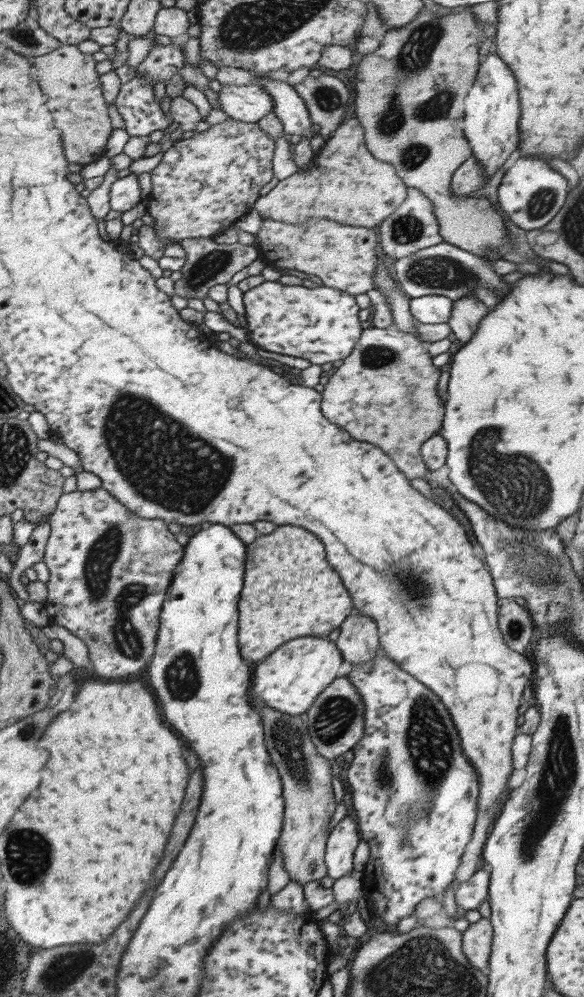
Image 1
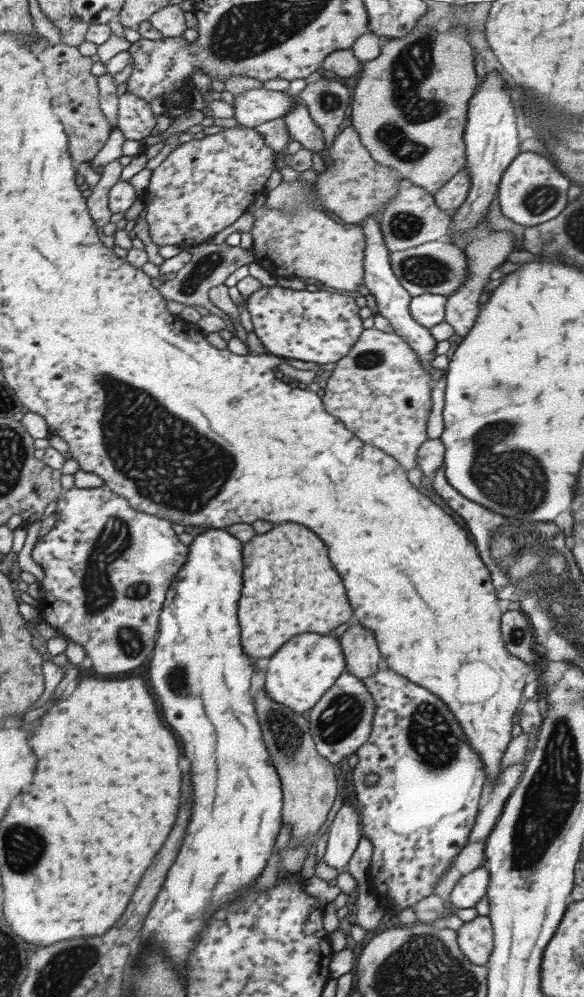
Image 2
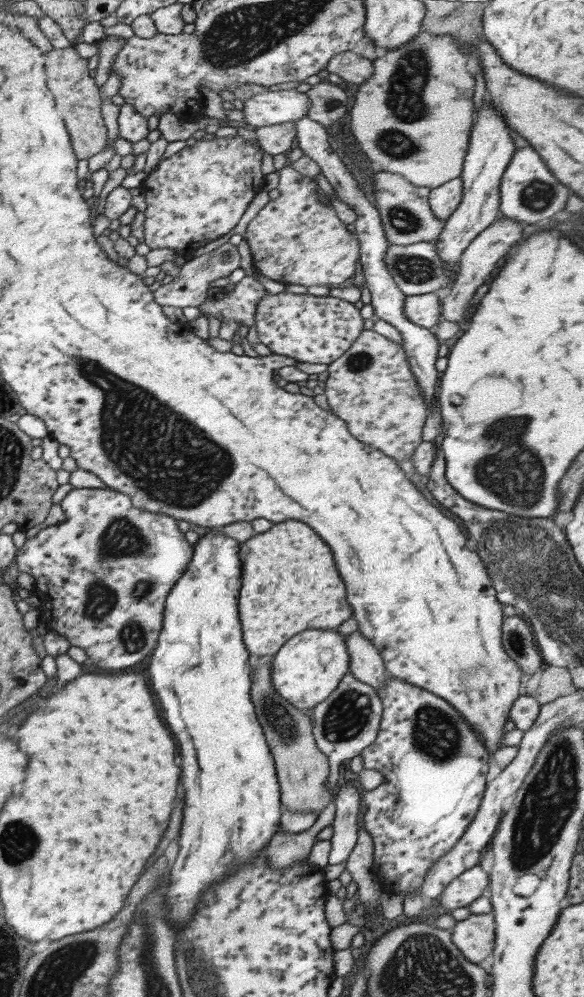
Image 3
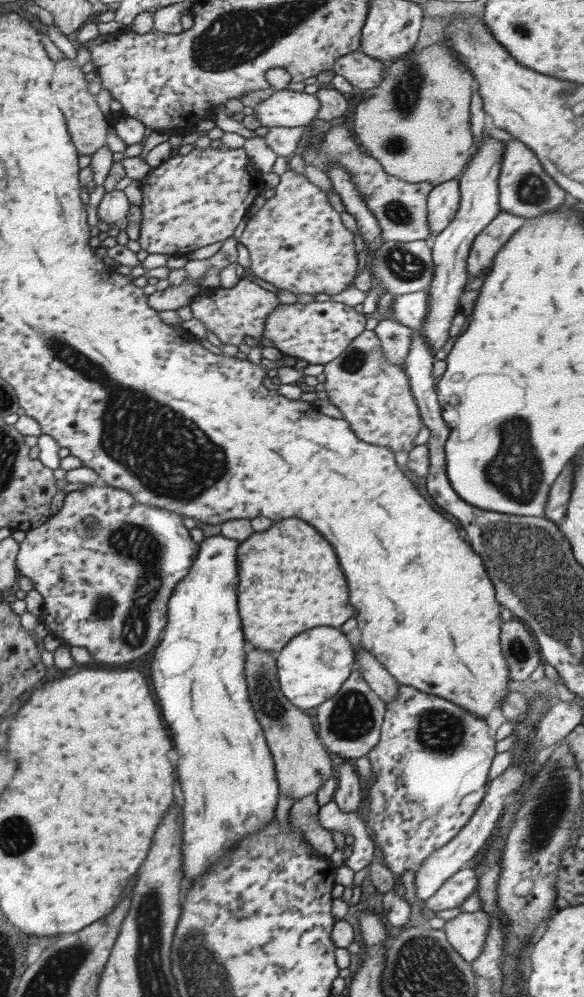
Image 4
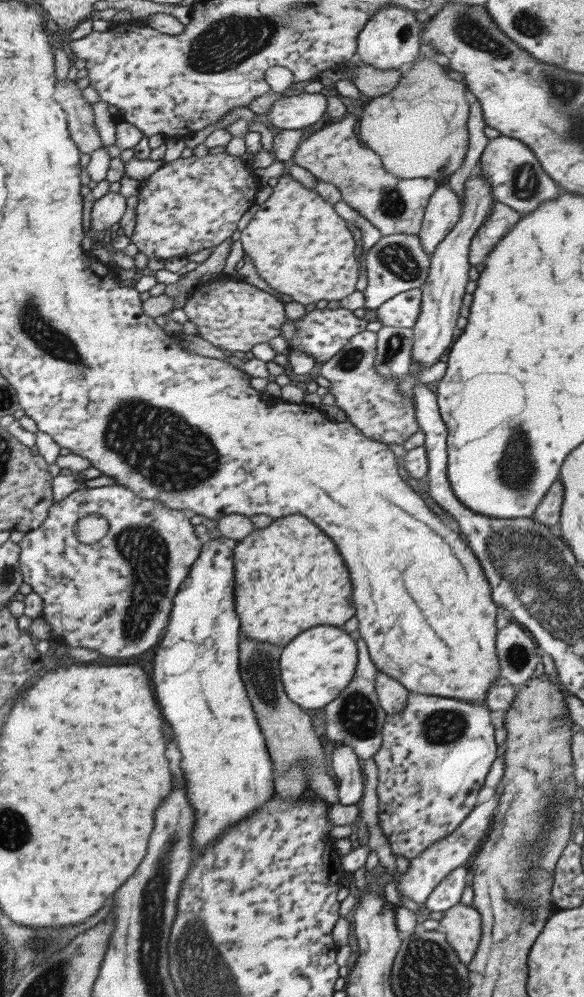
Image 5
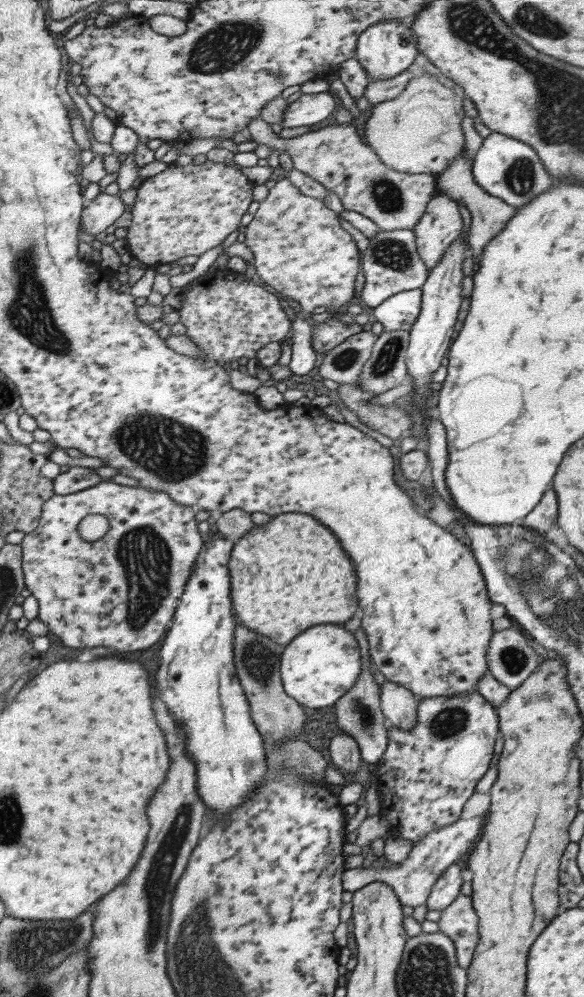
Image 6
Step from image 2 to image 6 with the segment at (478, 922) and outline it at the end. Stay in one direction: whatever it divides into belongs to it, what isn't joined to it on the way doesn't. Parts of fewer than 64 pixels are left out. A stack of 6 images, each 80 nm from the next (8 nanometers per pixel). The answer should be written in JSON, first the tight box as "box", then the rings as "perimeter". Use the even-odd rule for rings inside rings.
{"box":[438,893,478,970],"perimeter":[[[459,893],[453,902],[446,906],[441,912],[438,921],[438,930],[454,944],[456,962],[459,968],[465,970],[472,960],[475,945],[478,939],[478,918],[475,914],[470,897]]]}

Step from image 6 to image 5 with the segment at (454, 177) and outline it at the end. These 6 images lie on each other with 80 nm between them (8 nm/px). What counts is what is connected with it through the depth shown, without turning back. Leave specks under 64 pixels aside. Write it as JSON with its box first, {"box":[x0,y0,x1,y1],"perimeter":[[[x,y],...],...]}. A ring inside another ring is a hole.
{"box":[468,199,521,267],"perimeter":[[[495,199],[492,200],[491,206],[489,214],[471,237],[468,246],[468,262],[472,267],[485,262],[490,248],[493,248],[493,245],[510,229],[510,226],[517,222],[521,215]]]}

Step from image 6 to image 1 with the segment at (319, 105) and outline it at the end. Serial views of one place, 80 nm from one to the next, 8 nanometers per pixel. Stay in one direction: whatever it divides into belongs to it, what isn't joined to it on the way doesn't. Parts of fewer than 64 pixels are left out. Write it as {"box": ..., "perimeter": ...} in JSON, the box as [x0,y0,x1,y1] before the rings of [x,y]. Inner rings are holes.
{"box":[217,83,273,122],"perimeter":[[[255,83],[233,86],[221,84],[217,100],[228,118],[241,122],[255,122],[272,112],[273,99],[261,86]]]}

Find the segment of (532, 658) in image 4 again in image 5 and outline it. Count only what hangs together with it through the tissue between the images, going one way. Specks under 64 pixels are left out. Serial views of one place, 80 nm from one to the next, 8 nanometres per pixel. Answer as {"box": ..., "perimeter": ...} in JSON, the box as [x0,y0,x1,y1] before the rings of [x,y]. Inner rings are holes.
{"box":[495,623,540,686],"perimeter":[[[509,623],[496,632],[495,654],[498,679],[510,686],[531,678],[540,652],[531,636],[517,623]]]}

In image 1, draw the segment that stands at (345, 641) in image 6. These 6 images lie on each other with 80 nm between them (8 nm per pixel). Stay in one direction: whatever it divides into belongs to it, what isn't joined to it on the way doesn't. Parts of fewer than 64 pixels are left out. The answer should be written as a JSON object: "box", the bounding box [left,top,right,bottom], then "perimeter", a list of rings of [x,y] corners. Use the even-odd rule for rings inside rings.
{"box":[249,636,342,717],"perimeter":[[[305,636],[289,640],[269,654],[261,664],[257,664],[249,699],[253,700],[254,705],[263,702],[265,706],[277,708],[279,712],[291,716],[301,714],[303,717],[316,696],[336,678],[341,661],[342,656],[336,644],[327,637]]]}

